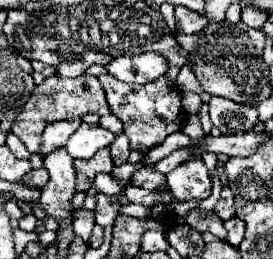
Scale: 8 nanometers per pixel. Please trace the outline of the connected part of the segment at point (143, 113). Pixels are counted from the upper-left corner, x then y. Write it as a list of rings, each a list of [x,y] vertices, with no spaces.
[[[99,75],[97,79],[105,87],[107,103],[113,115],[119,117],[119,121],[123,123],[123,133],[129,137],[131,149],[149,151],[151,147],[163,143],[169,133],[181,131],[183,121],[185,121],[185,111],[181,111],[179,89],[165,85],[165,77],[155,79],[153,83],[145,83],[145,85],[121,83],[113,75]]]

